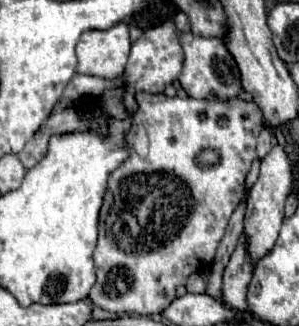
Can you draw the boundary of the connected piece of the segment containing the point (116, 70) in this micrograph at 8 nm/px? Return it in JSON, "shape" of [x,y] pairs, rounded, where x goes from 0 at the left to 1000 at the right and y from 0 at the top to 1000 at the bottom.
{"shape":[[[391,71],[365,95],[291,95],[258,132],[258,224],[378,248],[411,230],[431,150],[425,71]]]}

